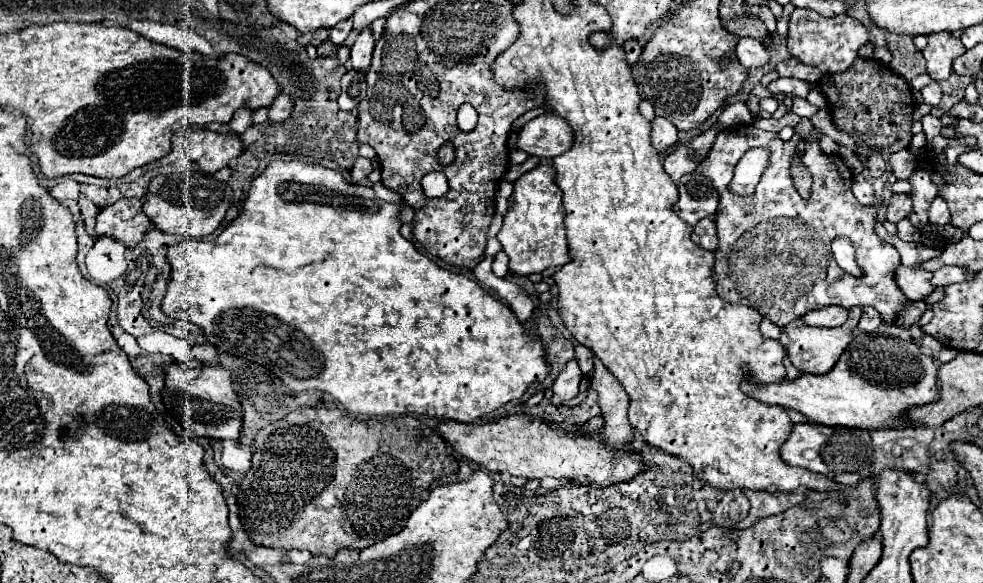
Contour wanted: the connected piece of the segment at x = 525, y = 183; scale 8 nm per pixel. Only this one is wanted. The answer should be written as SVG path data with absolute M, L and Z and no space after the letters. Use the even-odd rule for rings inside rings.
M538 165L514 183L514 193L508 199L508 211L504 215L498 241L504 253L510 257L510 271L514 275L542 273L548 267L562 267L570 261L568 241L564 229L564 205L562 191L554 183L554 169L550 165Z

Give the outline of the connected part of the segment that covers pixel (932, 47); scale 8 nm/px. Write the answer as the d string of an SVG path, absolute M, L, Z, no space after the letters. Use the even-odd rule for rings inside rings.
M932 33L928 35L928 45L922 49L922 55L926 59L928 75L934 81L944 81L952 73L952 61L960 57L966 49L962 47L962 41L956 39L952 33Z

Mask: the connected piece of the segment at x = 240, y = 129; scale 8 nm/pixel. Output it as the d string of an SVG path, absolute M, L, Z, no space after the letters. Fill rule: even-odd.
M238 109L228 125L230 131L242 135L252 125L252 109Z

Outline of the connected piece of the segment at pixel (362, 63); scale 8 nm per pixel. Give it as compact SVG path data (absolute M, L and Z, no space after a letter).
M366 27L360 31L354 47L350 49L350 65L354 69L368 69L372 61L372 51L374 51L374 39L372 39L372 29Z

